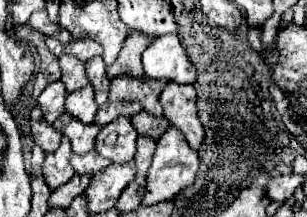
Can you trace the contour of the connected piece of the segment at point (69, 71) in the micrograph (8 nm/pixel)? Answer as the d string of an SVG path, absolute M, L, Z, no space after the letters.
M62 54L60 56L60 68L62 68L62 82L64 82L64 86L66 86L68 92L74 92L74 90L84 88L88 84L86 66L76 56Z

